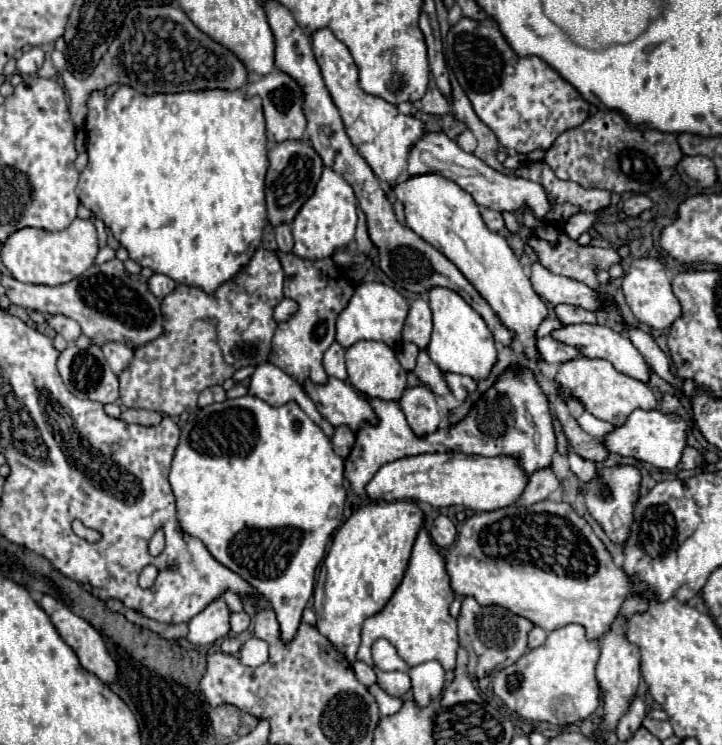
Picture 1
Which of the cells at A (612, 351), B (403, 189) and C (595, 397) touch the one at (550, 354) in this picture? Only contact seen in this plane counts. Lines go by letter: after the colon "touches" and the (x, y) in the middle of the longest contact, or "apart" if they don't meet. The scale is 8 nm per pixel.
A: touches (565, 343)
B: touches (536, 349)
C: touches (570, 359)

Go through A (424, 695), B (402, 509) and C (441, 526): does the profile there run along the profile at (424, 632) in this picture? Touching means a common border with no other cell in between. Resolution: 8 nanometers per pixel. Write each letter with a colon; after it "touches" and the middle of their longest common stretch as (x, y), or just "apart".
A: touches (430, 661)
B: touches (391, 594)
C: touches (432, 541)

